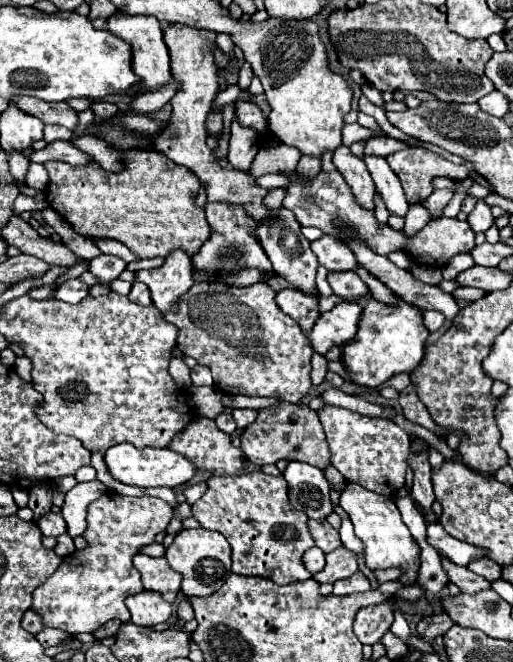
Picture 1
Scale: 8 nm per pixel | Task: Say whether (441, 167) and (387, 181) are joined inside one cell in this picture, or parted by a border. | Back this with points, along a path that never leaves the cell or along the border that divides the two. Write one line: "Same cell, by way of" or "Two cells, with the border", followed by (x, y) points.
Two cells, with the border (386, 158), (391, 170), (399, 177), (407, 197), (407, 202), (410, 205)

